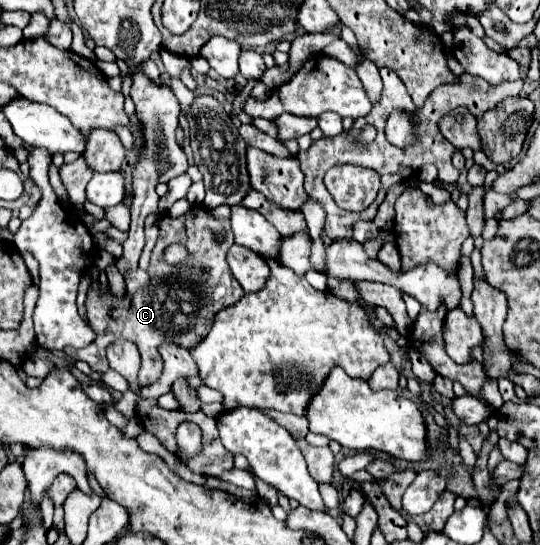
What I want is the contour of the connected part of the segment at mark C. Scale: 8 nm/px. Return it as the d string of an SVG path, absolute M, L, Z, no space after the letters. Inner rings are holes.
M194 206L190 208L188 214L180 218L162 216L158 224L160 224L160 238L154 246L150 268L148 268L152 284L134 296L126 294L126 298L122 300L114 300L110 298L110 292L106 292L104 312L94 312L94 314L106 314L106 322L94 324L94 332L96 332L94 342L80 350L74 348L66 350L66 354L74 362L84 360L92 366L94 372L104 374L110 368L106 358L106 348L120 338L130 340L138 346L142 356L142 368L138 376L142 386L150 386L160 378L162 358L158 354L158 346L162 342L174 342L190 350L196 342L200 342L200 338L204 338L208 326L212 326L212 314L216 314L216 310L222 310L222 306L230 306L238 302L244 296L242 286L236 282L226 262L226 252L234 244L232 230L228 230L228 218L216 220L210 216L210 212L204 206ZM220 234L224 234L222 242L216 240L216 236ZM174 242L184 244L190 252L190 260L182 268L172 268L162 258L164 248ZM186 298L200 298L200 304L196 300L188 302Z

